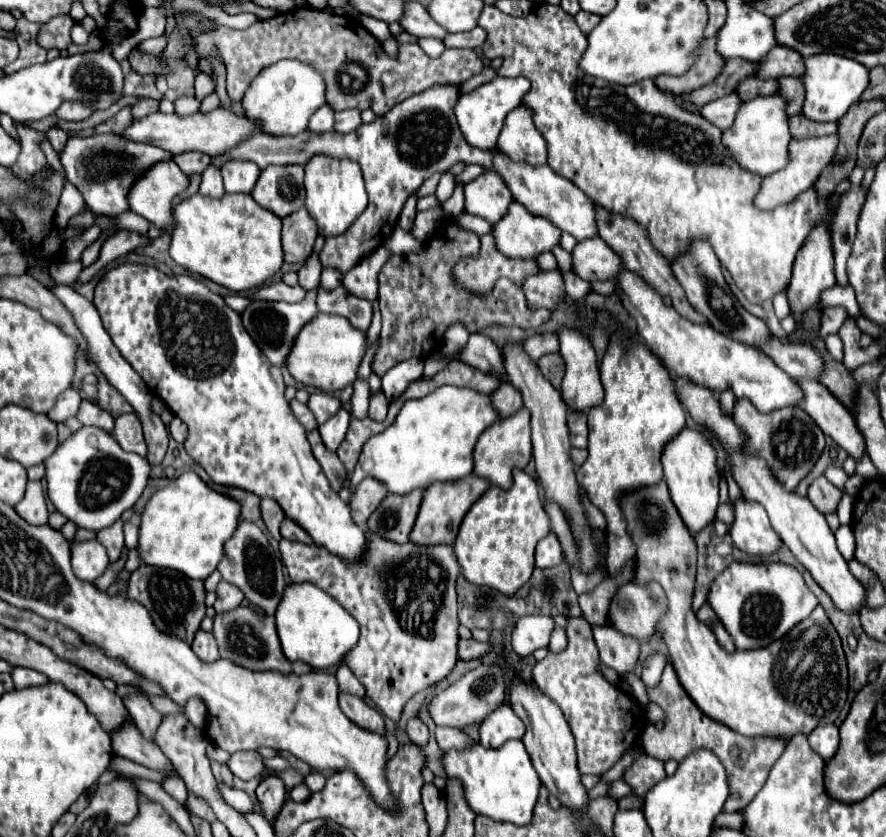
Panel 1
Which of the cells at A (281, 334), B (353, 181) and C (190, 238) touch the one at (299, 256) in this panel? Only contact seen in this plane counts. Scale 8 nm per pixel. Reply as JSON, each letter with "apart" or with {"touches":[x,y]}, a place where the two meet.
{"A":"apart","B":{"touches":[313,218]},"C":{"touches":[281,241]}}

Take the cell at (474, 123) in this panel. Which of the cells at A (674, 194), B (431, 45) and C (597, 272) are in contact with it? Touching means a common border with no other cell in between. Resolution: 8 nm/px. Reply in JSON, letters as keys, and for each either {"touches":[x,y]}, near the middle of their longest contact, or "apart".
{"A":{"touches":[520,76]},"B":"apart","C":"apart"}

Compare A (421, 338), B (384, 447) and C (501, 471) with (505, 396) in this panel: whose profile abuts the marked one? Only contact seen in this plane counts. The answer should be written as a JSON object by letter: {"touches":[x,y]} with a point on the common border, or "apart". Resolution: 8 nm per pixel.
{"A":"apart","B":{"touches":[493,408]},"C":{"touches":[509,416]}}

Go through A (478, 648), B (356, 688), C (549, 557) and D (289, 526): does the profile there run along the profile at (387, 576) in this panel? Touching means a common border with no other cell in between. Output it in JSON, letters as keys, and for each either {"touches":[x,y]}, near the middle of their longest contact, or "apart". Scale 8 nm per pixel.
{"A":{"touches":[456,647]},"B":{"touches":[356,677]},"C":"apart","D":{"touches":[297,541]}}

